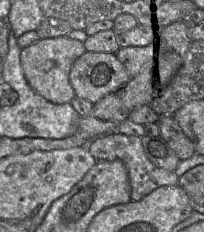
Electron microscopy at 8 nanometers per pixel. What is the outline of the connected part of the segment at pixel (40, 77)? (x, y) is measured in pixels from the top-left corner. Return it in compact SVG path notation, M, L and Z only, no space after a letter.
M66 36L39 39L21 49L21 65L25 78L31 88L54 104L70 103L75 92L69 81L69 72L73 62L86 52L84 44Z

